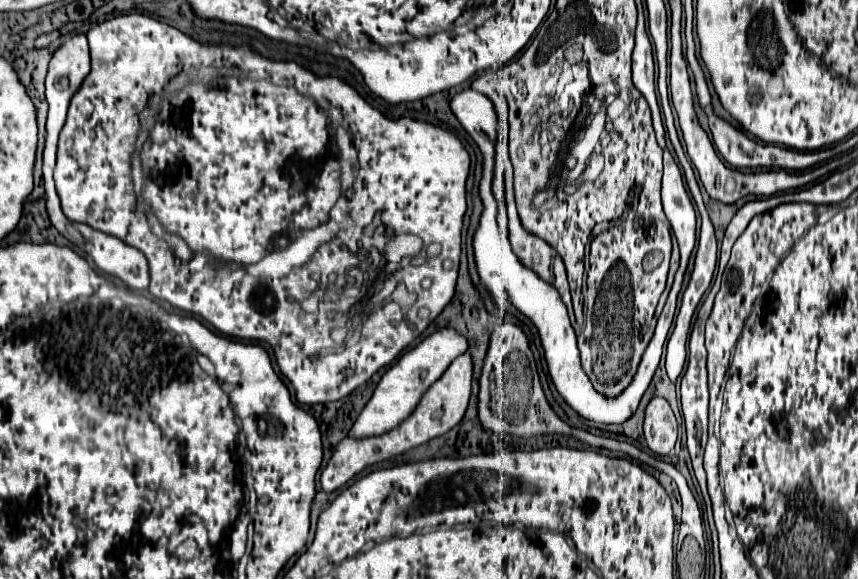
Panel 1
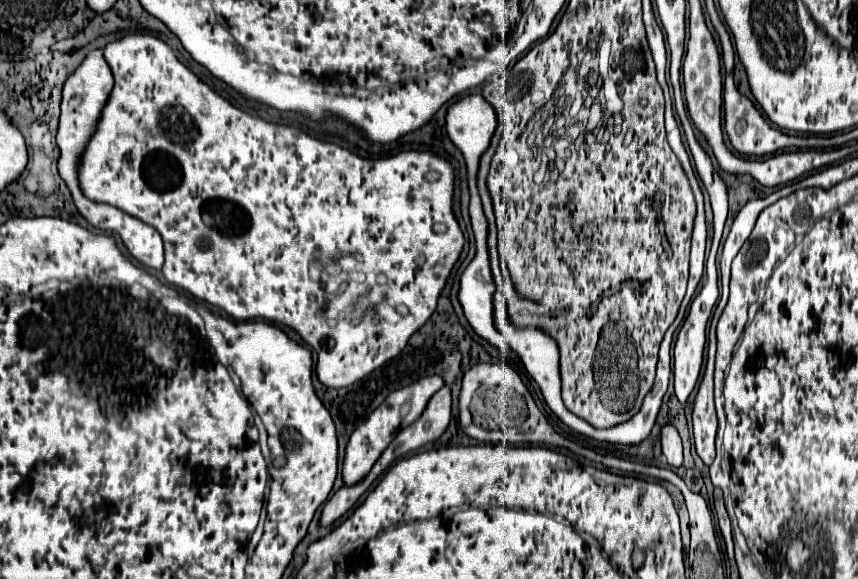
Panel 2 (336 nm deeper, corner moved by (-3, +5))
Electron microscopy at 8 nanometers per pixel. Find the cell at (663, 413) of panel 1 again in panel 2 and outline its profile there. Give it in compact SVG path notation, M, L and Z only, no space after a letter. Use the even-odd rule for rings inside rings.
M672 425L662 429L662 453L670 467L682 467L682 441Z

